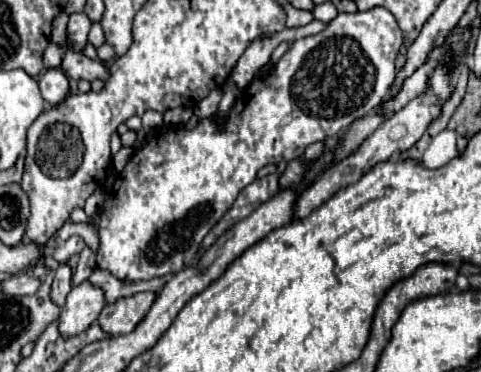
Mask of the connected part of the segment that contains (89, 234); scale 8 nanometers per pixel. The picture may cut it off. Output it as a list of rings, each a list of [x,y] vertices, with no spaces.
[[[66,221],[62,229],[58,229],[58,233],[54,237],[50,237],[50,241],[46,243],[48,249],[54,249],[58,245],[58,241],[66,241],[68,237],[72,235],[78,235],[84,239],[86,247],[90,247],[94,253],[98,251],[98,245],[100,245],[100,237],[98,237],[98,231],[96,227],[90,227],[86,223],[72,223],[72,221]]]

